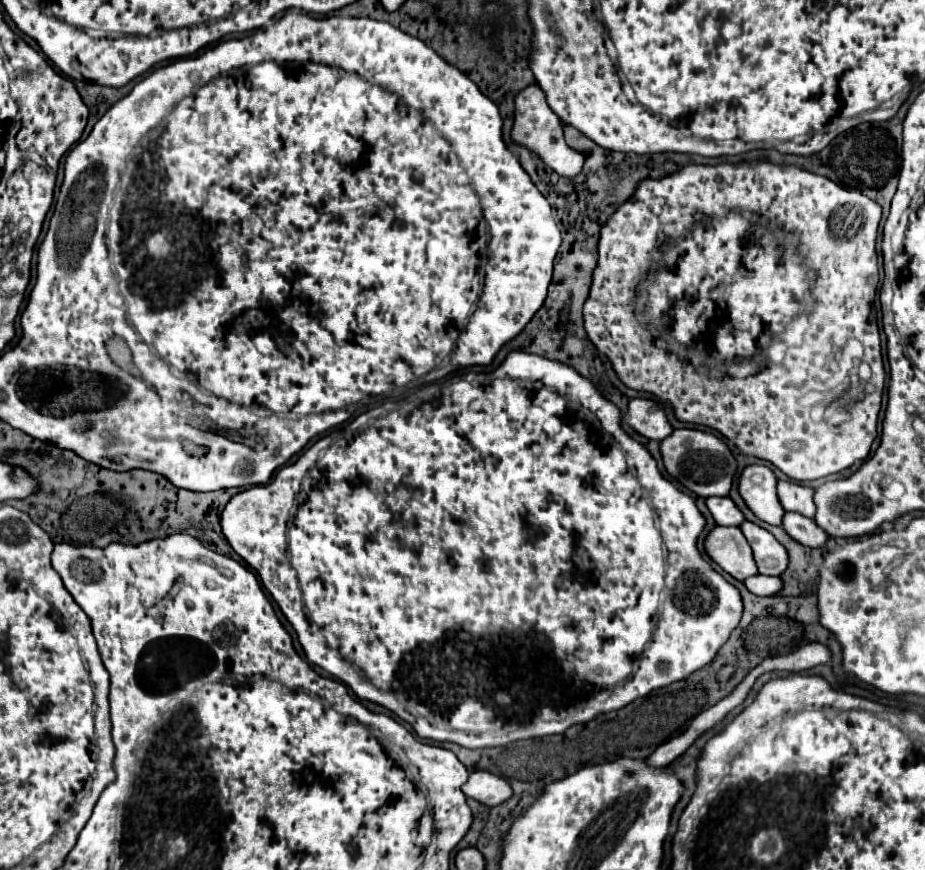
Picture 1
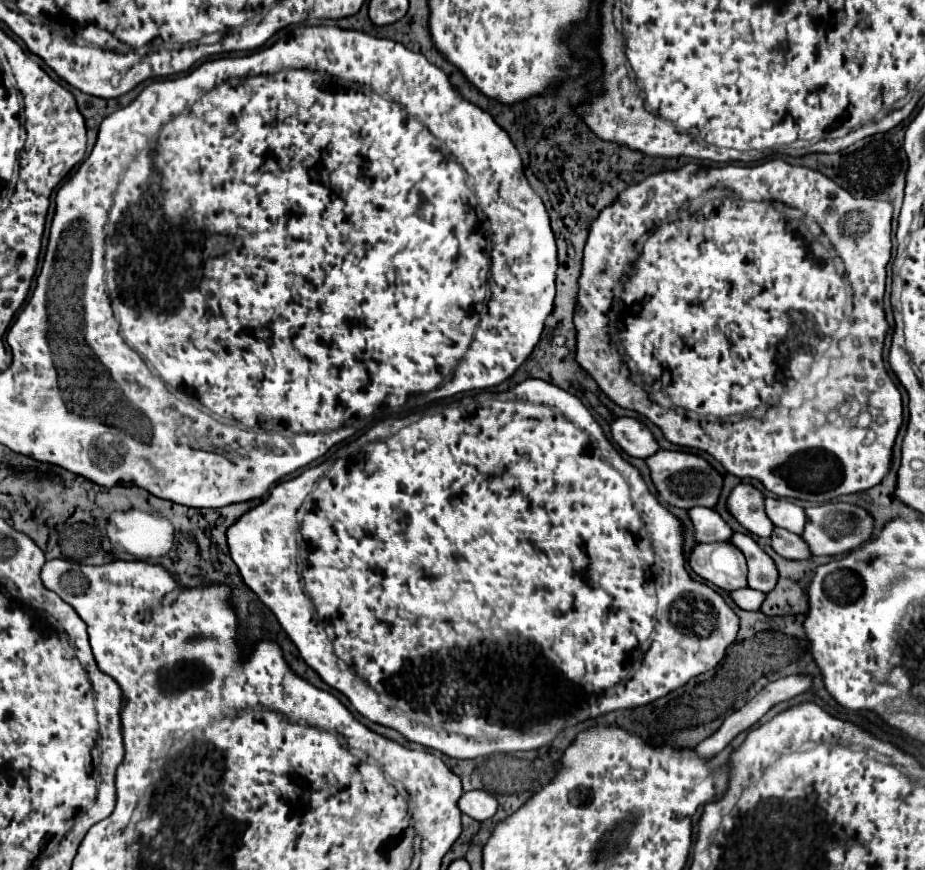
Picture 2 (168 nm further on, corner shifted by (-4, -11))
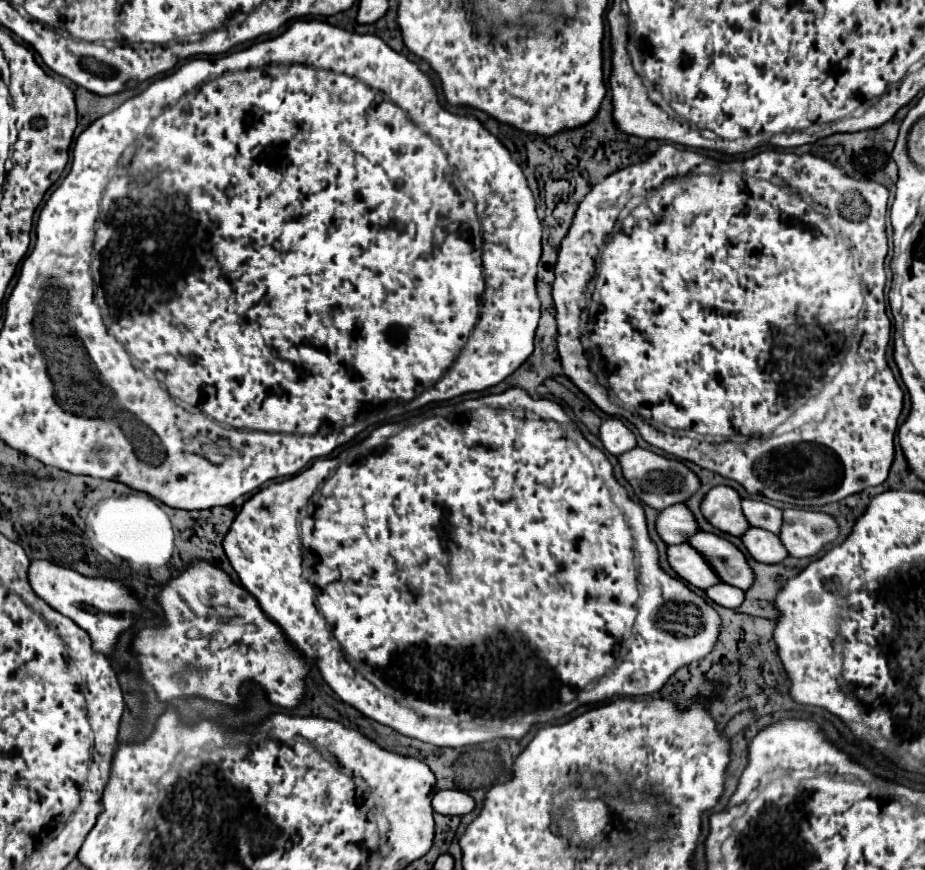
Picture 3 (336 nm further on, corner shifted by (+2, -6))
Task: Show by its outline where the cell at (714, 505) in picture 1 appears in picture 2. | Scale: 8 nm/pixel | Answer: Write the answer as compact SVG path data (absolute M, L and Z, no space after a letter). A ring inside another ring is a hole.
M694 507L694 509L690 509L690 519L694 523L698 543L728 541L734 535L732 527L714 509Z

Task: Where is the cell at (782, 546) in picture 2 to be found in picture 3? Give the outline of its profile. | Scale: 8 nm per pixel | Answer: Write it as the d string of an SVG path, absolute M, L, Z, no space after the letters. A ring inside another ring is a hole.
M748 528L742 534L742 544L746 552L756 560L764 564L778 564L786 558L784 546L780 546L780 540L772 532L764 532L762 528Z

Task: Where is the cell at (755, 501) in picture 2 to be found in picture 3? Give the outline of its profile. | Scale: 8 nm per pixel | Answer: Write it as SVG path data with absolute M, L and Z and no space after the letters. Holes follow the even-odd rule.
M714 486L704 494L700 502L702 516L720 532L730 536L742 536L748 530L748 522L740 512L740 496L730 486Z

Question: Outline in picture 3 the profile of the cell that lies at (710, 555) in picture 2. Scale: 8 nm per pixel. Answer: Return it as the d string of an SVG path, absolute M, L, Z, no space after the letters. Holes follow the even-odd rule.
M678 544L678 546L668 546L666 550L666 560L670 568L680 576L680 580L696 586L696 588L710 588L712 584L720 582L712 568L708 568L708 562L696 554L692 546Z

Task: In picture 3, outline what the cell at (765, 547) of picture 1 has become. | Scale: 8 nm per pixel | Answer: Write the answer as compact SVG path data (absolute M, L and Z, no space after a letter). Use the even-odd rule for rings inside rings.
M696 532L688 538L688 542L698 554L704 556L704 560L708 560L720 582L748 590L748 584L752 584L752 568L734 544L710 532Z

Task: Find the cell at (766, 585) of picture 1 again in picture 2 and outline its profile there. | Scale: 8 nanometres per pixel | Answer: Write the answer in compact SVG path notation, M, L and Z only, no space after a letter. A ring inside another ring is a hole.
M744 587L744 589L738 589L738 591L732 591L730 593L734 603L740 607L740 609L746 609L746 611L758 611L766 599L766 593L760 593L756 589L750 589L750 587Z

